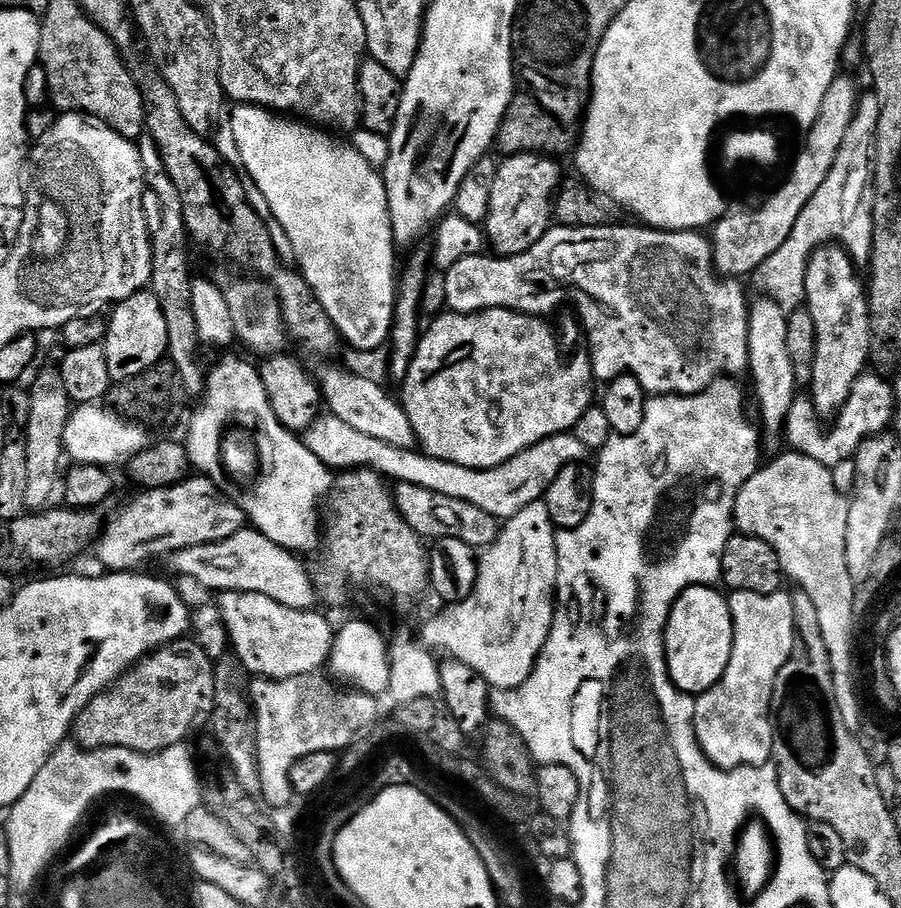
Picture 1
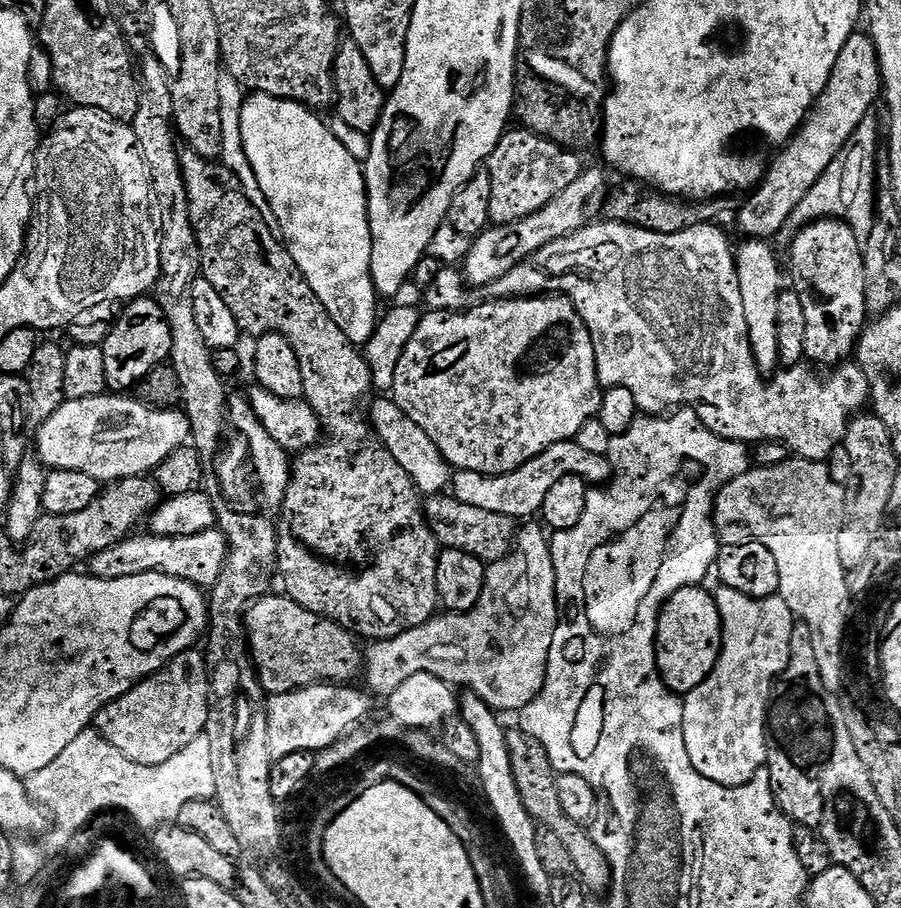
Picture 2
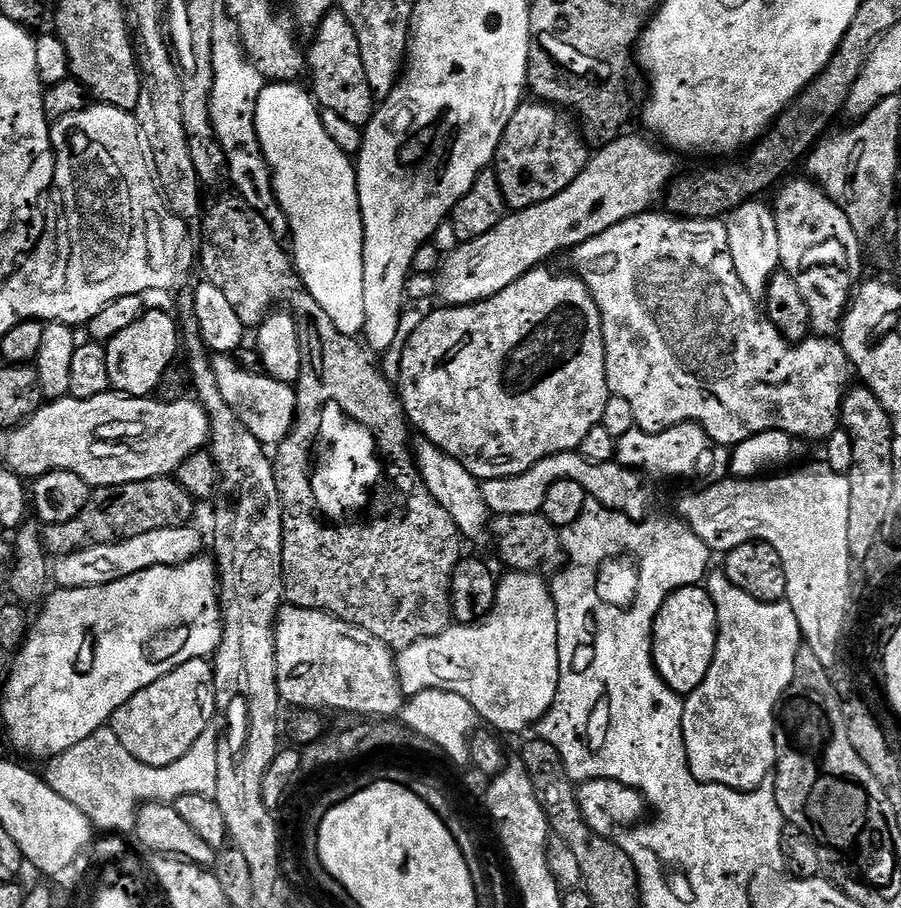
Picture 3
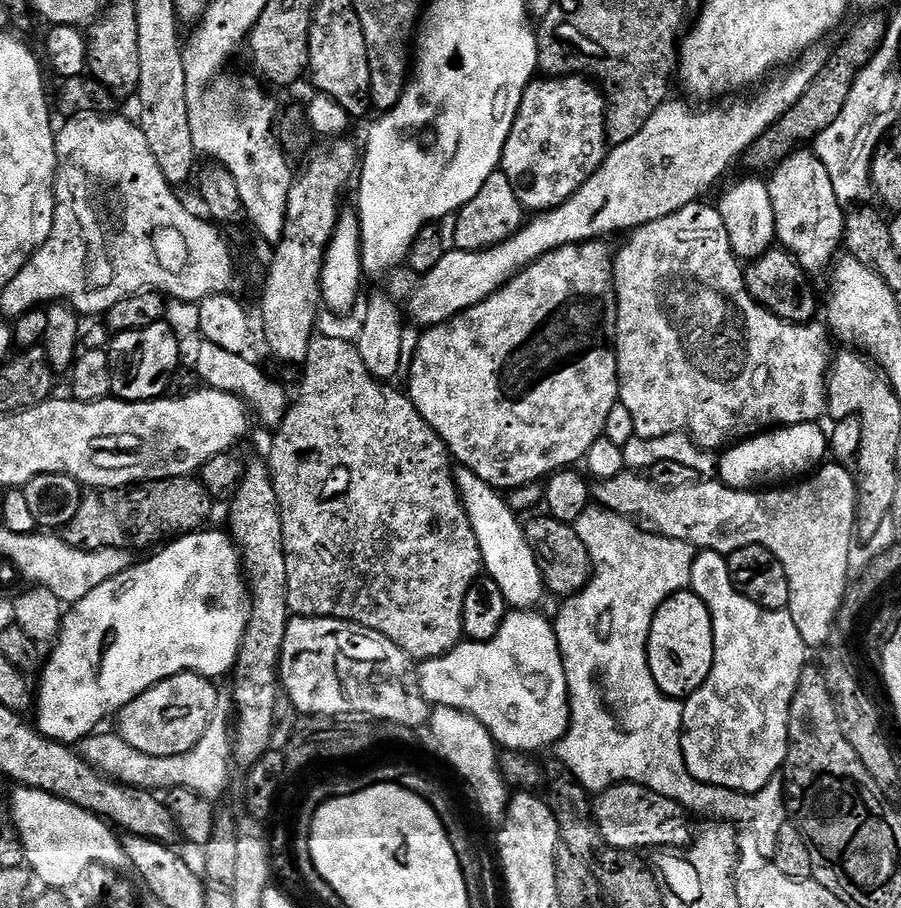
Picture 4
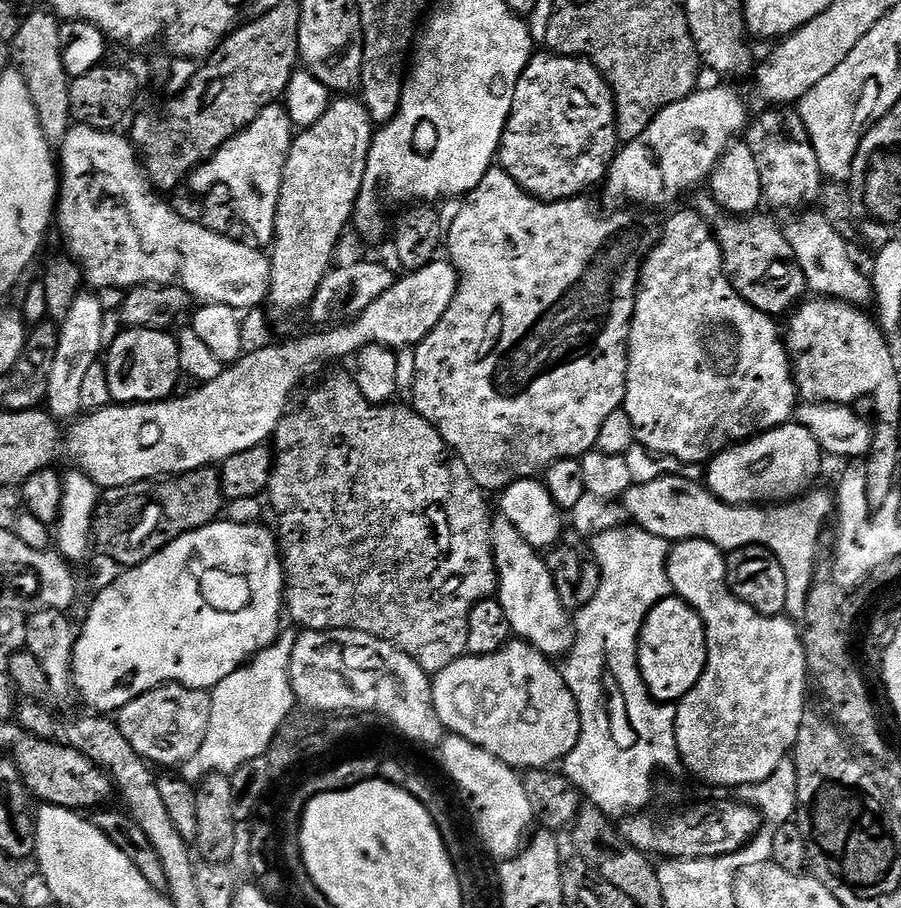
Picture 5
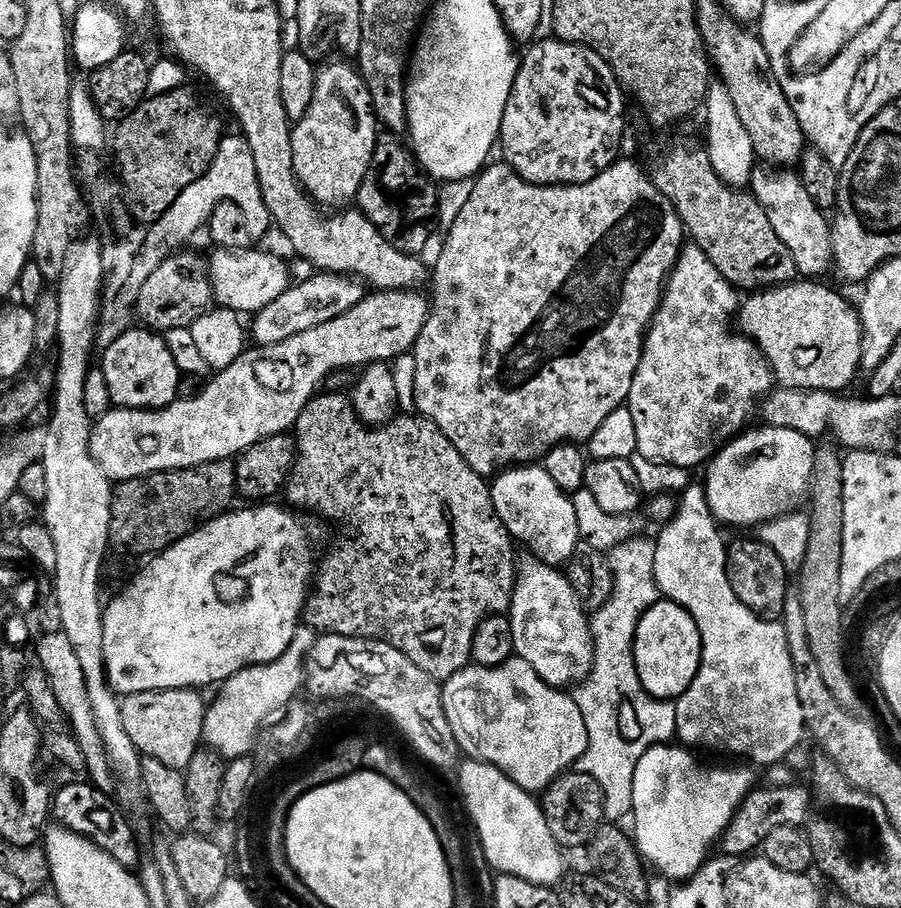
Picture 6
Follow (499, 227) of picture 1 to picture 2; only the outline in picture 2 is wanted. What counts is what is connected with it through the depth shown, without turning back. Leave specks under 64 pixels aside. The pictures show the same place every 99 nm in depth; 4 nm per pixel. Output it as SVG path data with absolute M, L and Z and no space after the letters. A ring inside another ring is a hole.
M523 126L514 128L505 131L498 146L486 161L486 171L492 175L492 198L488 218L493 225L513 224L522 218L541 212L551 200L562 194L562 190L566 190L566 186L574 183L582 171L580 160L576 157L579 155L575 151L566 149L561 144L555 144L553 140L548 140L537 132L530 132Z

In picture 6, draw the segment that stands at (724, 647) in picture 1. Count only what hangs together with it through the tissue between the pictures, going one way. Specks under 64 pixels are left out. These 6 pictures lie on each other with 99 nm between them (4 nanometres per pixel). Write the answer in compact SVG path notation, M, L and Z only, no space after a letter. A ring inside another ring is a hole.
M657 600L654 606L650 606L650 610L646 610L646 614L638 622L636 631L636 669L644 689L655 700L675 702L682 694L686 694L686 690L694 682L701 662L702 634L698 634L698 622L694 622L692 615L673 600Z

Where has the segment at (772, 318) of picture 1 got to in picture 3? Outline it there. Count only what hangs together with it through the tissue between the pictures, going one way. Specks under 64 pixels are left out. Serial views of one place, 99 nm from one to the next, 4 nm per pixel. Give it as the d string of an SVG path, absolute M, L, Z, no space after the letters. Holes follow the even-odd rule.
M762 200L748 201L744 203L742 206L736 207L734 211L729 212L724 220L727 226L727 242L730 245L730 256L734 261L734 268L738 273L739 281L742 282L743 288L746 290L748 294L750 294L752 300L755 300L757 302L763 301L767 297L769 282L772 280L773 274L781 269L780 267L781 255L779 253L778 230L775 211L769 205L767 207L764 204L764 202L765 201Z

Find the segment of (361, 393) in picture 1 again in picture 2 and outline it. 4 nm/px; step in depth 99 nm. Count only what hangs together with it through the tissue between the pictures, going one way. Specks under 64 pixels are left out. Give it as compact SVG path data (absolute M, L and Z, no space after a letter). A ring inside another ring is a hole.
M385 398L385 400L374 401L372 410L370 408L370 423L375 435L380 435L380 440L384 443L385 450L383 451L405 468L421 493L440 494L451 485L454 475L452 465L444 459L438 446L430 438L430 434L426 434L426 430L422 430L422 426L418 426L418 422L411 420L396 405L395 400Z

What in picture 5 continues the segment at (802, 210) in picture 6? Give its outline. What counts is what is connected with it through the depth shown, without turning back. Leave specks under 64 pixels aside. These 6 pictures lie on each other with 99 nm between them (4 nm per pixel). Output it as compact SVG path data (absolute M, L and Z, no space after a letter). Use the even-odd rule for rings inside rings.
M804 210L797 216L800 216L797 220L785 223L783 230L798 258L798 266L802 266L807 291L820 298L843 300L853 306L871 305L874 300L872 281L865 273L863 276L859 266L851 260L852 252L848 249L849 241L845 236L830 226L823 211Z

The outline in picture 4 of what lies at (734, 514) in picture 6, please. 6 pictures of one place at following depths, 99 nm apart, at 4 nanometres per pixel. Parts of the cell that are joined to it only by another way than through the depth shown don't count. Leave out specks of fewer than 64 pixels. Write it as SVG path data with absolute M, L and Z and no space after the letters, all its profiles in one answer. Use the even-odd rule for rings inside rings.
M812 421L810 423L791 424L777 426L771 430L765 430L755 436L749 436L747 440L733 443L731 447L721 455L718 460L718 480L728 488L742 488L745 490L756 490L761 486L776 486L787 481L786 478L800 478L814 469L817 469L828 456L828 436L820 424Z

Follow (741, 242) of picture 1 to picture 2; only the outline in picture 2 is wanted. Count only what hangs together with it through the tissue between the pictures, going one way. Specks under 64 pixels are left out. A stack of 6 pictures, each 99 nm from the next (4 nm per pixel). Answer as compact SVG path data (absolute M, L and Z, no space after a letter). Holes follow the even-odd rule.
M857 30L852 33L846 46L842 46L842 54L838 54L838 62L834 62L834 70L826 82L824 93L808 113L808 119L773 159L764 179L747 197L749 200L740 212L740 228L745 232L745 237L773 238L780 231L785 231L790 214L794 214L806 194L814 190L814 182L818 182L826 166L838 158L881 96L880 59L876 56L876 45L871 36Z

